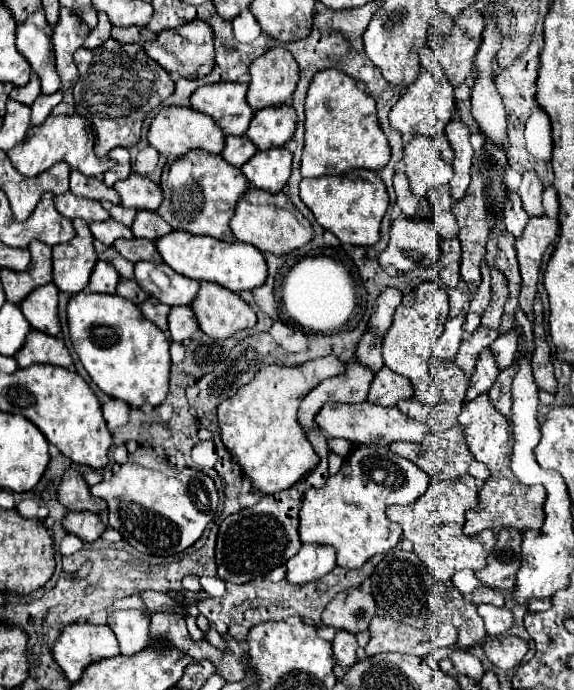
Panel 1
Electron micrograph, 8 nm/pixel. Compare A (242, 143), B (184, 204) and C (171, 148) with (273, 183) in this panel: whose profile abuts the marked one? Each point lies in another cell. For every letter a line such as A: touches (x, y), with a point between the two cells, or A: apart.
A: touches (249, 158)
B: touches (244, 175)
C: apart

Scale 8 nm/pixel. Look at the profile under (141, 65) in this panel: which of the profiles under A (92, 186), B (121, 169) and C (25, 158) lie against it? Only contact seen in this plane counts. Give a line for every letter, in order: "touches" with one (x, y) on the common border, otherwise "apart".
A: apart
B: touches (116, 147)
C: touches (94, 134)

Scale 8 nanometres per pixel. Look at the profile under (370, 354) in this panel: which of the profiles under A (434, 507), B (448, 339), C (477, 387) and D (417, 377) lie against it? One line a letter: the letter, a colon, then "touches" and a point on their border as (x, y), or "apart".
A: apart
B: apart
C: apart
D: touches (381, 351)

